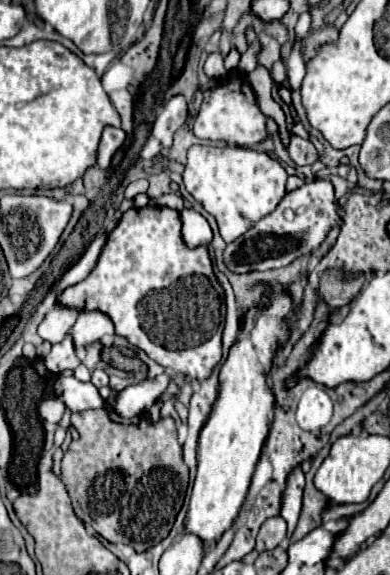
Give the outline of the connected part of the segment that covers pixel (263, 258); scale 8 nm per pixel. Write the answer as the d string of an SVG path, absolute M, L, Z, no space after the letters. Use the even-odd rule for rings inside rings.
M325 179L307 181L303 187L287 191L277 209L249 227L245 235L229 243L225 249L225 265L235 273L267 271L285 267L295 259L311 255L325 241L327 233L341 221L333 185Z

